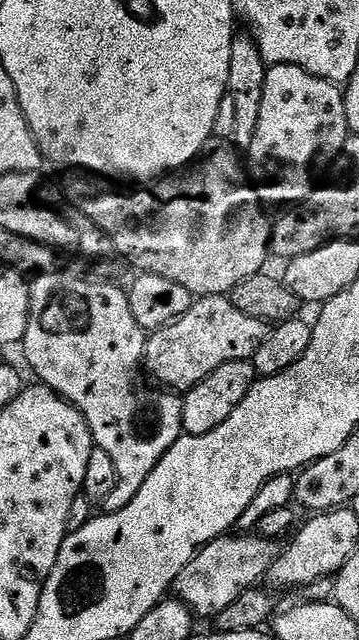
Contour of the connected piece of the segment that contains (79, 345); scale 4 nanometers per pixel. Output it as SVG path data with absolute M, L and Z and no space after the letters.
M40 274L30 283L31 315L29 328L21 343L21 351L27 357L31 370L40 383L46 384L72 402L85 416L91 429L92 443L104 450L117 468L117 484L113 492L101 503L108 514L115 514L141 492L141 484L149 480L149 472L173 448L173 444L184 433L183 398L178 393L163 388L150 390L139 383L139 370L144 369L143 357L147 351L148 335L133 317L129 308L128 291L107 282L86 282L71 274Z

